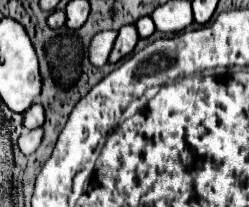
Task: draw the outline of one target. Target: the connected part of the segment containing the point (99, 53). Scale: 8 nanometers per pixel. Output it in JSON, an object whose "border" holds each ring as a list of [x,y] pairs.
{"border":[[[108,30],[108,32],[98,32],[88,46],[88,60],[92,62],[92,66],[104,66],[108,62],[108,54],[112,50],[112,44],[116,40],[118,32]]]}

